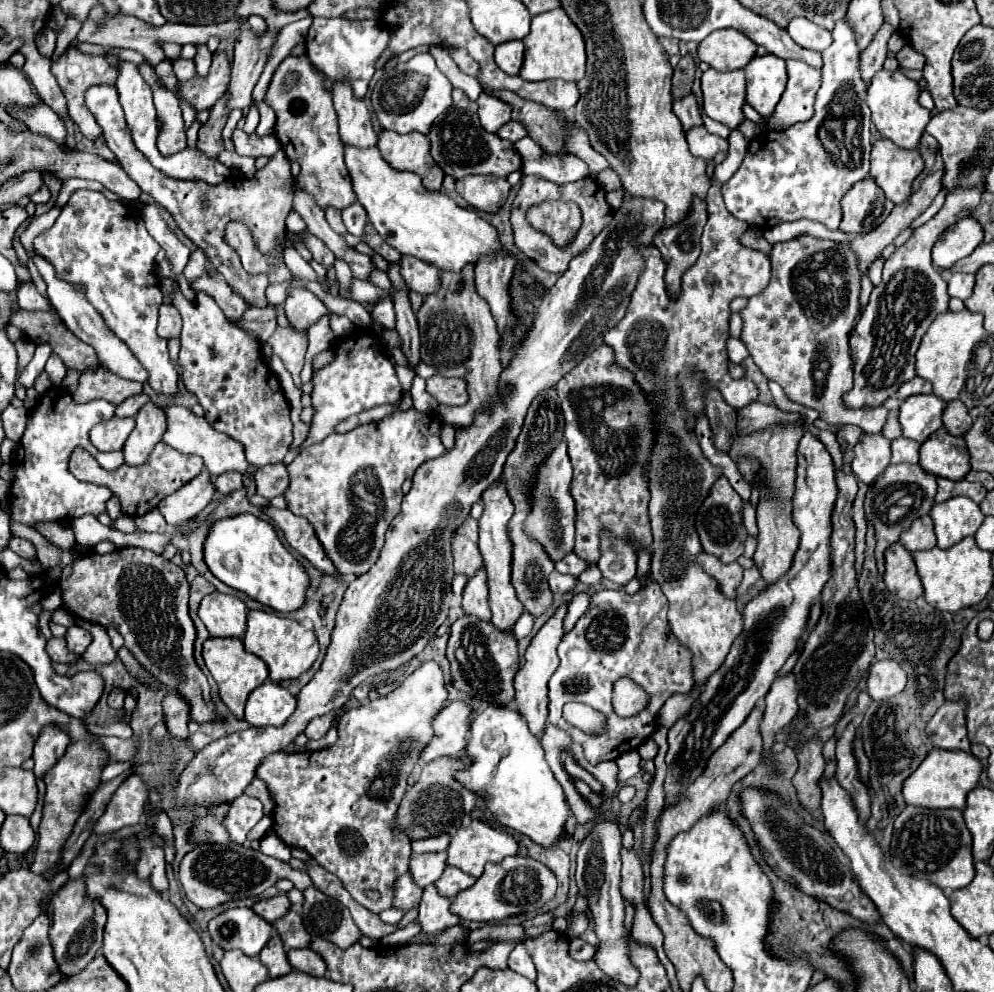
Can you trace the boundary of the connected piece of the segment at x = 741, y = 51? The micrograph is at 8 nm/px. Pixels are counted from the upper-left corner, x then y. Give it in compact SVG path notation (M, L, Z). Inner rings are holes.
M715 30L701 44L697 58L719 72L745 68L757 52L757 44L735 30Z

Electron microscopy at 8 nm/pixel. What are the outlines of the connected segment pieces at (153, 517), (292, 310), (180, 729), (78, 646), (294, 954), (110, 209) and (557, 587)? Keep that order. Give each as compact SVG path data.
M151 510L149 514L135 518L135 528L141 532L159 532L165 534L167 532L167 522L163 520L163 516L159 514L159 510Z
M295 288L287 296L283 308L285 308L285 316L291 324L291 328L299 330L299 332L307 332L309 326L313 326L321 316L325 316L329 312L327 306L305 288Z
M171 692L165 696L163 700L163 714L165 714L165 722L167 722L167 730L169 734L173 734L175 738L187 738L187 724L191 720L189 716L189 704L183 702L183 696L179 696L177 692Z
M73 624L73 626L67 630L65 640L67 640L67 648L71 648L71 652L75 652L75 654L83 654L85 648L91 644L93 638L91 638L91 634L89 634L85 628Z
M309 948L289 950L287 958L289 958L291 966L295 970L299 970L299 972L305 972L305 974L311 974L311 976L325 976L325 972L327 972L325 960L317 952L313 952Z
M75 190L57 222L33 242L37 254L55 264L57 276L85 284L87 300L101 312L111 332L121 338L149 372L153 390L175 398L179 374L169 360L167 342L157 336L157 314L163 302L155 272L155 254L161 246L149 236L141 212L107 200L101 192Z
M551 572L551 576L549 576L549 588L553 590L553 592L569 592L573 586L575 586L575 578L573 576L569 576L569 574L559 574L559 572Z

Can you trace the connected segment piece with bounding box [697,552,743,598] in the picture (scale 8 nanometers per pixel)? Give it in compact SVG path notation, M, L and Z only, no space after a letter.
M701 554L697 558L697 562L703 566L703 570L713 576L717 582L719 582L719 588L721 592L727 596L727 598L735 598L735 592L737 592L737 586L741 584L743 580L743 568L737 564L737 562L731 562L731 564L723 564L719 558L711 556L711 554Z

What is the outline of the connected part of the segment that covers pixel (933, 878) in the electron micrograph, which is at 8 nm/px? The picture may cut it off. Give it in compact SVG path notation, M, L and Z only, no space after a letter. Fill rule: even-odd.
M907 806L895 820L891 840L893 864L901 868L901 872L915 878L925 878L947 892L959 890L975 878L971 842L973 838L965 826L963 810L929 810Z

